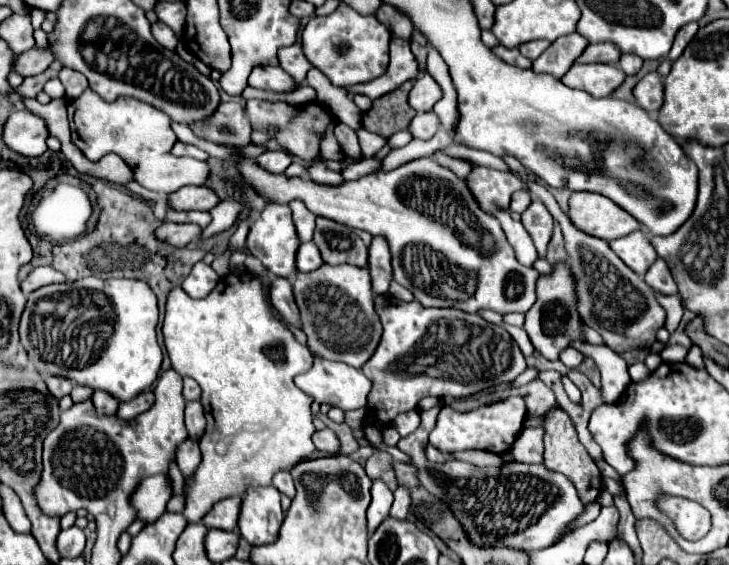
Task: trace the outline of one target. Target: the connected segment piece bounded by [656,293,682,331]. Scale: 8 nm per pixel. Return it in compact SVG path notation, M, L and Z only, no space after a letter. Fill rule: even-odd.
M656 293L656 299L660 301L660 305L666 311L666 325L674 325L674 331L676 331L680 317L682 317L682 303L680 303L678 295L676 297L662 297L660 293Z

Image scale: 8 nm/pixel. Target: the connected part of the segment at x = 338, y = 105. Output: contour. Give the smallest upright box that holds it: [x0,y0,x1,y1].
[306,67,362,131]

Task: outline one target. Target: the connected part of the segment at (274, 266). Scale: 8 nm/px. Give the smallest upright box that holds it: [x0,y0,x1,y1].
[246,203,298,277]

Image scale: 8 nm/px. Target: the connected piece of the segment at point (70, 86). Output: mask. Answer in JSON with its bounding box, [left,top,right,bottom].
[60,67,88,99]

